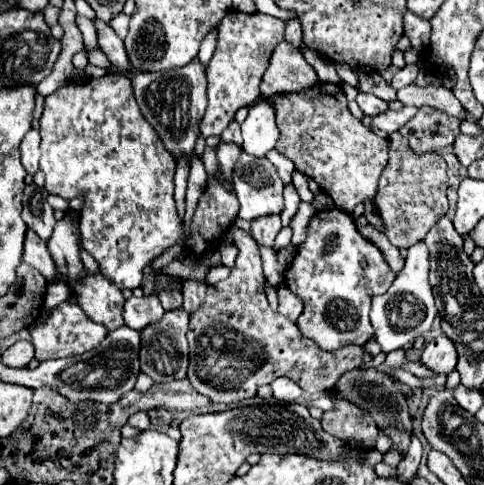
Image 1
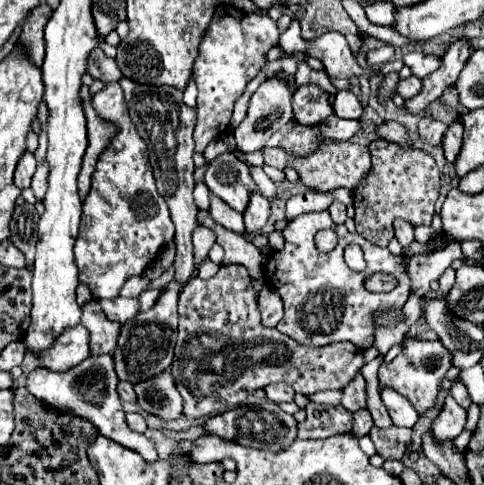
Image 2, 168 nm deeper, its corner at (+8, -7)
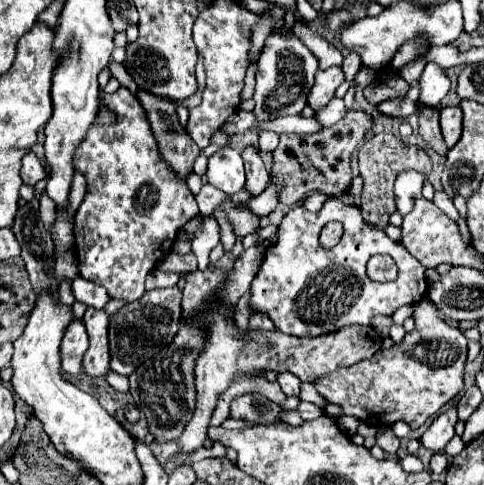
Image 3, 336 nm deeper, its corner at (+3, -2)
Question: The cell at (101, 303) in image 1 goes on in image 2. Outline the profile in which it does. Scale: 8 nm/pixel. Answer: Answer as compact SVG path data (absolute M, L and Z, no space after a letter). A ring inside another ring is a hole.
M96 298L82 306L82 326L90 332L92 354L112 352L118 344L120 324L108 320Z

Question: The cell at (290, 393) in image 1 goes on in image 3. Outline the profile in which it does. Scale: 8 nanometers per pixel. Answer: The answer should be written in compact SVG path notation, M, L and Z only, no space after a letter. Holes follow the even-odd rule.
M279 373L277 381L279 381L279 385L281 385L281 389L283 389L283 393L285 393L287 397L297 397L297 395L299 395L301 381L299 381L293 373Z

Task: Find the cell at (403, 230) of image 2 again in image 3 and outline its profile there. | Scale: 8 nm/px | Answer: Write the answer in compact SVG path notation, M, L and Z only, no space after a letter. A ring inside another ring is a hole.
M413 169L403 171L403 173L397 175L393 193L395 193L397 211L399 211L401 215L407 215L407 213L413 209L415 199L421 197L423 181L425 181L425 175L419 173L419 171L413 171Z

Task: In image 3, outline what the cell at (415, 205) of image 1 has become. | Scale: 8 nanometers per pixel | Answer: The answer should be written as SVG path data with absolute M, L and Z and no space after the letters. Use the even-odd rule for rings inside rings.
M381 133L381 135L373 135L371 139L365 141L365 145L359 149L359 171L361 177L365 181L363 191L361 191L361 215L369 225L377 225L379 229L385 229L389 215L395 211L395 203L393 203L393 179L397 177L397 171L405 171L405 169L417 169L423 175L431 173L431 159L425 151L417 149L415 145L403 143L401 139L389 135L389 133Z

